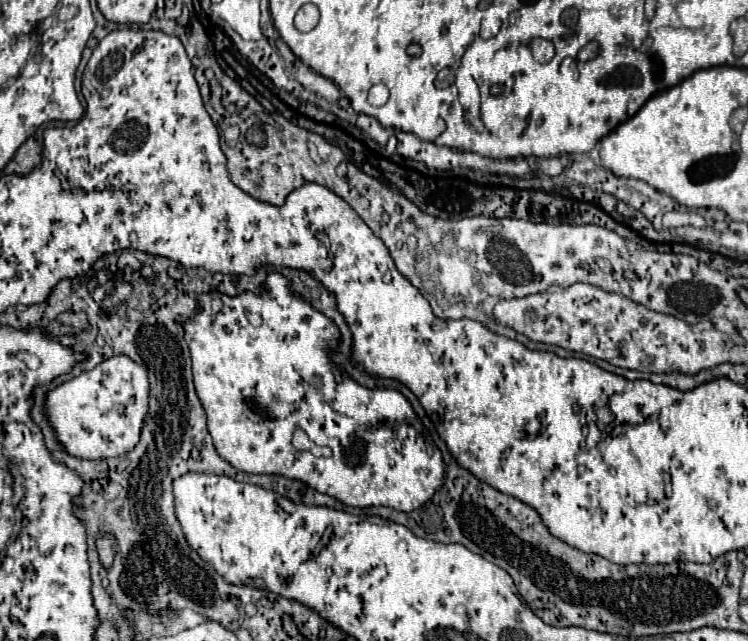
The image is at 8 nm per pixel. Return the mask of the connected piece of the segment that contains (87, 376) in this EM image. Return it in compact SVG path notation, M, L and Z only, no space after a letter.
M114 356L98 364L92 372L82 372L46 398L48 418L64 448L84 460L104 460L122 456L137 444L144 419L148 414L150 382L144 366L128 356Z

